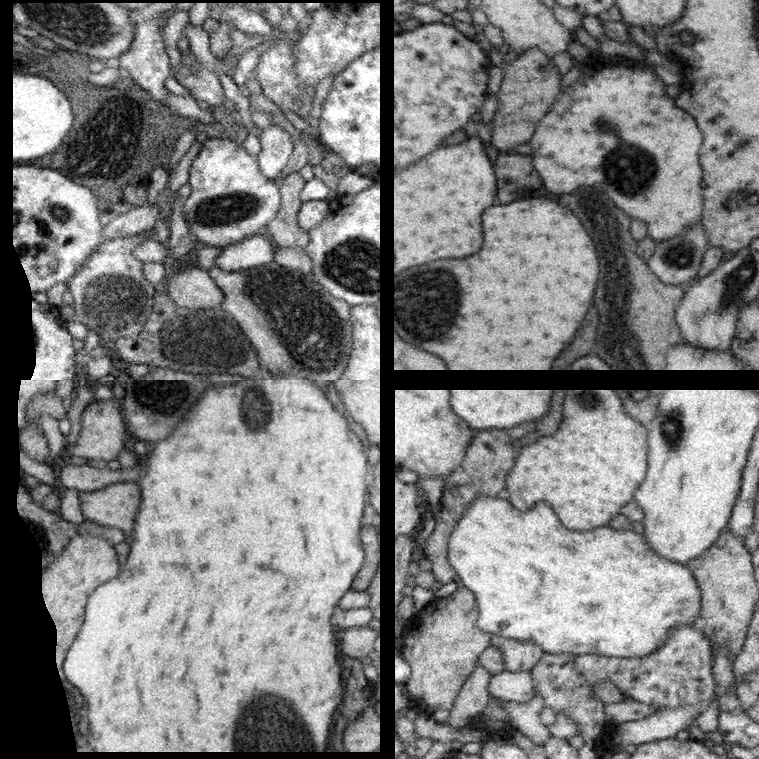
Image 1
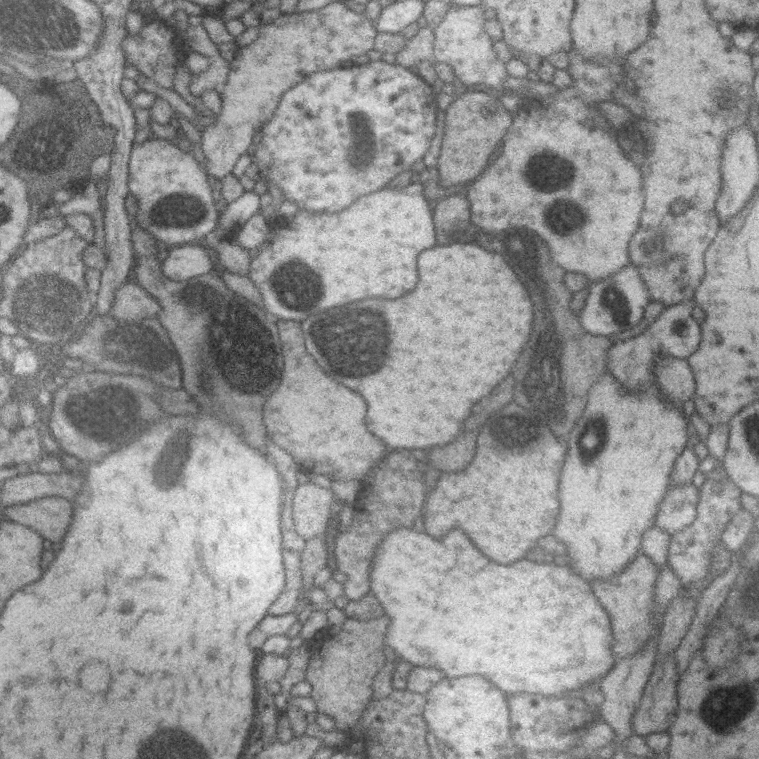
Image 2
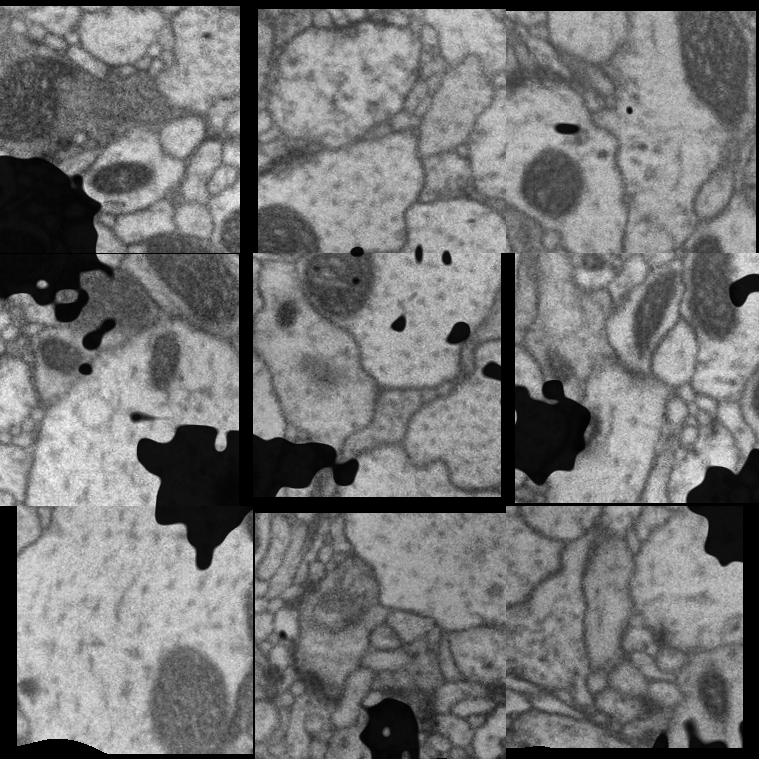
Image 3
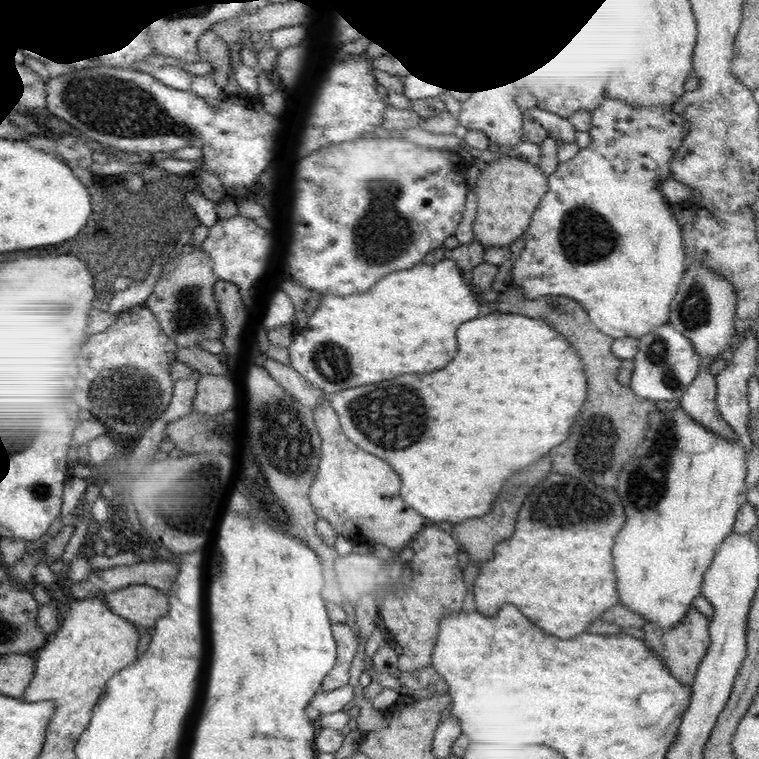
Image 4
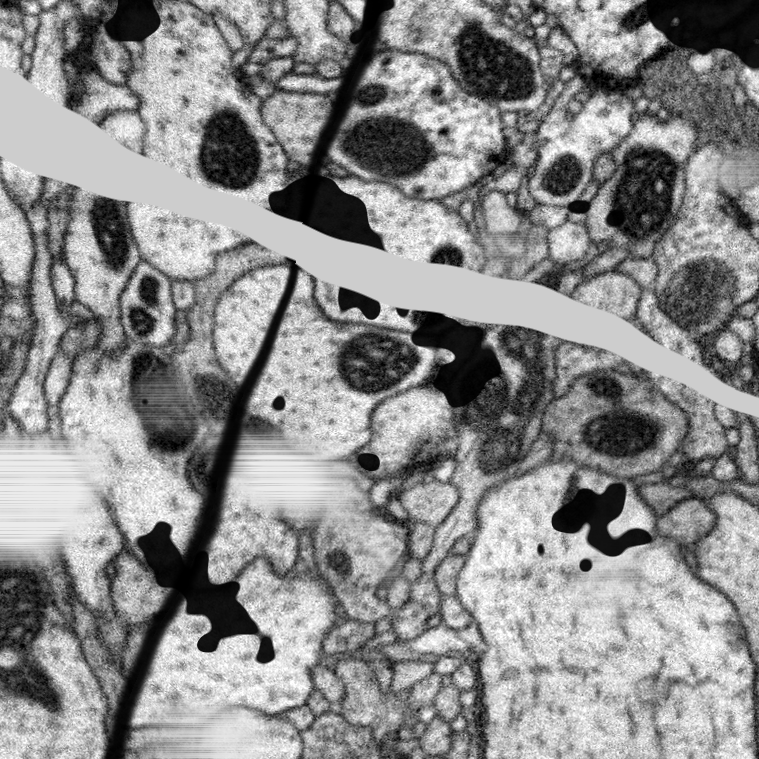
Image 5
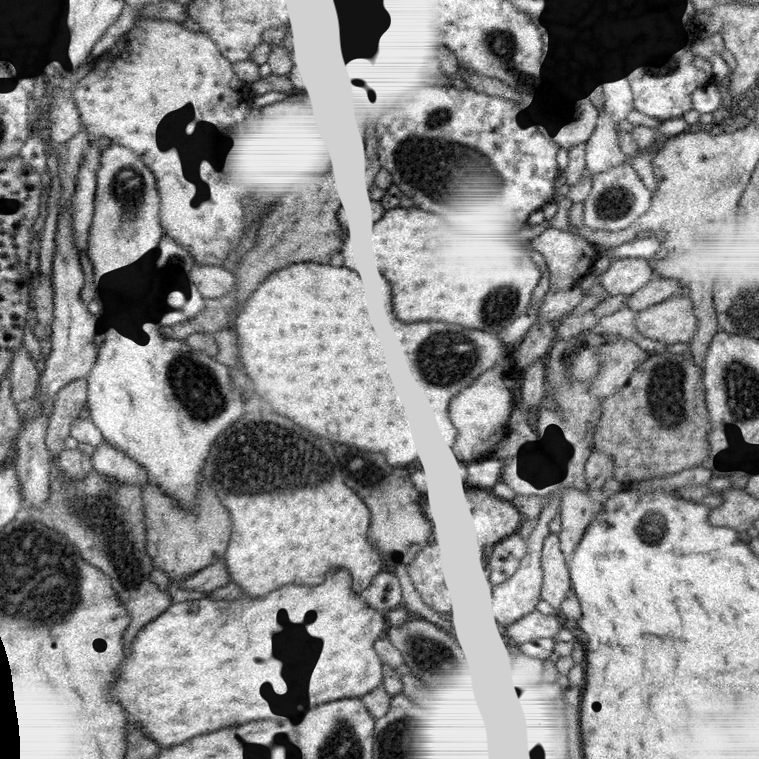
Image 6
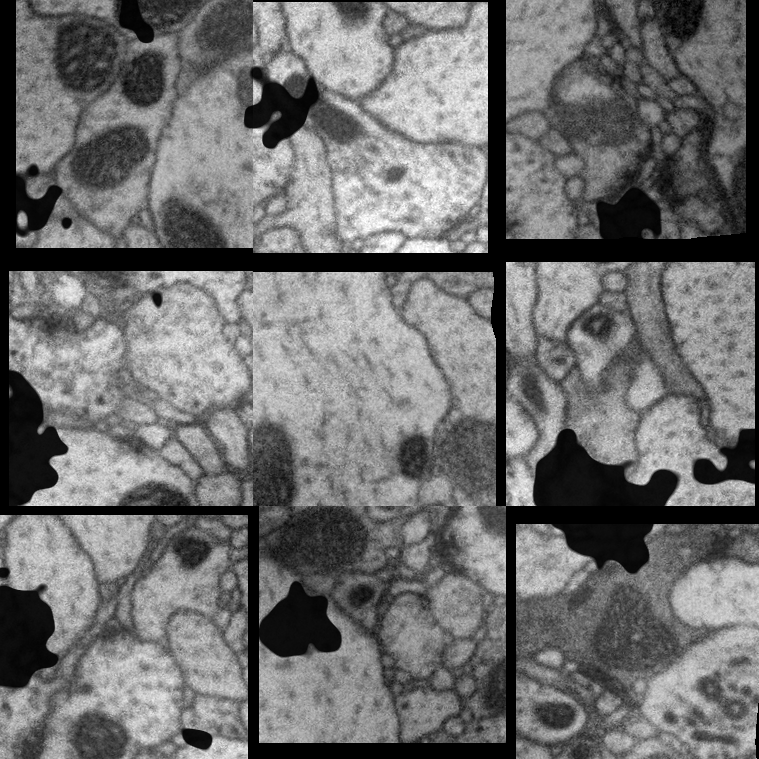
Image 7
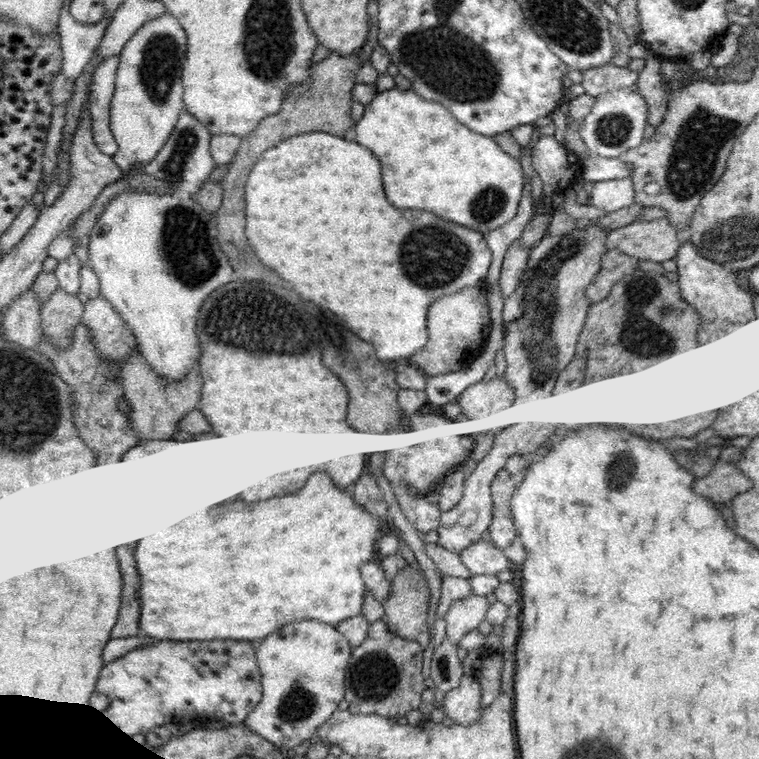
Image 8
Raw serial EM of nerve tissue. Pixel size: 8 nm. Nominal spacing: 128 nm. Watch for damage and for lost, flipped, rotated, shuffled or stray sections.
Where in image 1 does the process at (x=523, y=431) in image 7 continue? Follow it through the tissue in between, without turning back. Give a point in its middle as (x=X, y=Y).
(x=752, y=345)

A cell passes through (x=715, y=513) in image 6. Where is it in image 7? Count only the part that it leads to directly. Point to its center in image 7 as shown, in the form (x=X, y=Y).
(x=423, y=711)

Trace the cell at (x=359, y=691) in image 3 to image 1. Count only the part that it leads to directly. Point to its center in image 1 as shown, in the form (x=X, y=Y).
(x=473, y=698)

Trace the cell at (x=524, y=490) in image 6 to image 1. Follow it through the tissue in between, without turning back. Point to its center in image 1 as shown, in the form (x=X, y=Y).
(x=400, y=514)

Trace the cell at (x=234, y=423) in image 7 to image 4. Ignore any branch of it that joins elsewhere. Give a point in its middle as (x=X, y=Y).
(x=330, y=107)

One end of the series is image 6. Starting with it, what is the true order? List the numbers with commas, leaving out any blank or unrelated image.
6, 8, 5, 4, 2, 1, 3, 7

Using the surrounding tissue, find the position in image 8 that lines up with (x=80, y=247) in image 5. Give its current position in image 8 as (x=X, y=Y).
(x=128, y=108)

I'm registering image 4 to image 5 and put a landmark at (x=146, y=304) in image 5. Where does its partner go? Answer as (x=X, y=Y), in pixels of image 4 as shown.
(x=666, y=354)

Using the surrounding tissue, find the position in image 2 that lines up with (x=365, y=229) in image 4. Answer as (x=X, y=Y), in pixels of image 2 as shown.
(x=343, y=157)

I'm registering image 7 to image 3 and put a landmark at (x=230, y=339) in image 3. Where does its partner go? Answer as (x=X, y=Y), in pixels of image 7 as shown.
(x=189, y=102)

